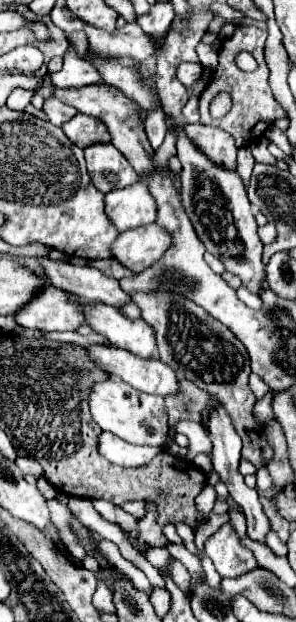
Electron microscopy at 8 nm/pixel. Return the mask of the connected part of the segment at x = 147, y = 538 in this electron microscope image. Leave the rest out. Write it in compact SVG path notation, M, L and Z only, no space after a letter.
M146 502L146 518L138 522L138 528L140 528L140 540L144 544L156 544L156 546L166 546L168 540L166 536L162 534L160 530L160 524L156 522L158 511L156 504L153 502Z

